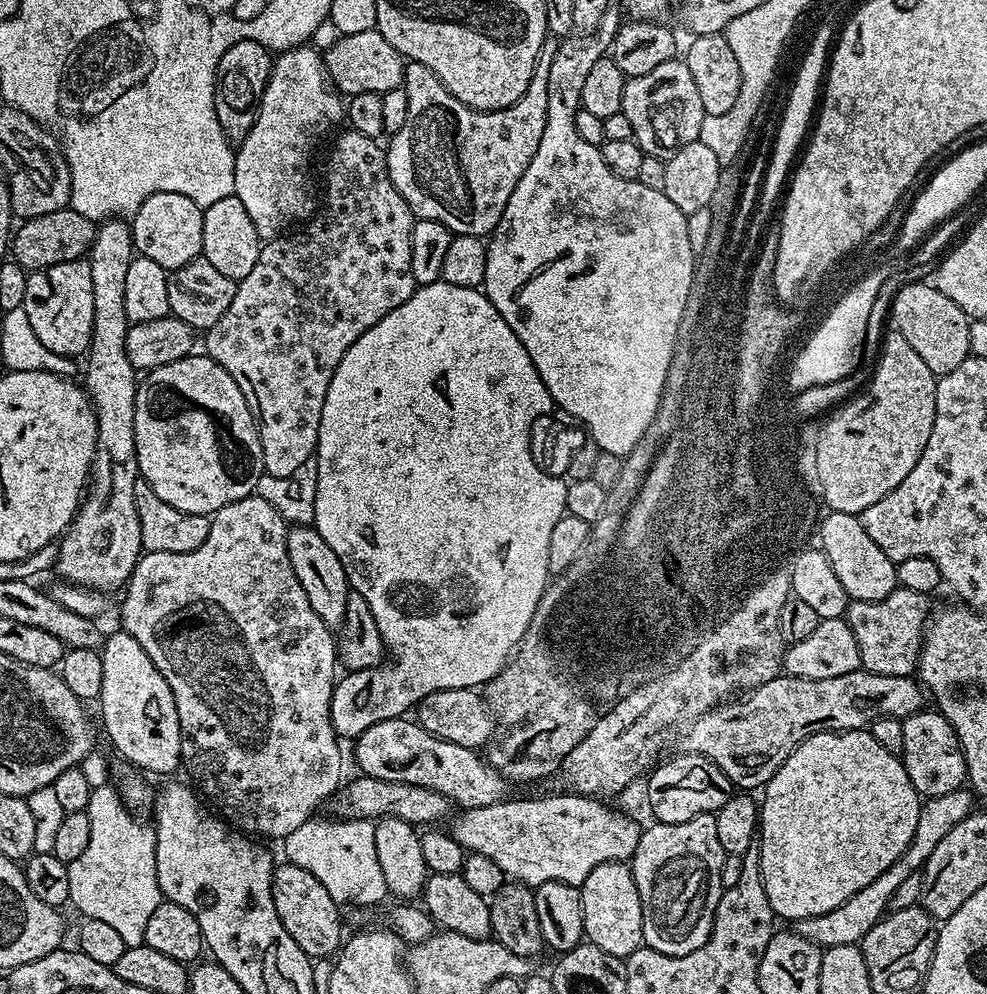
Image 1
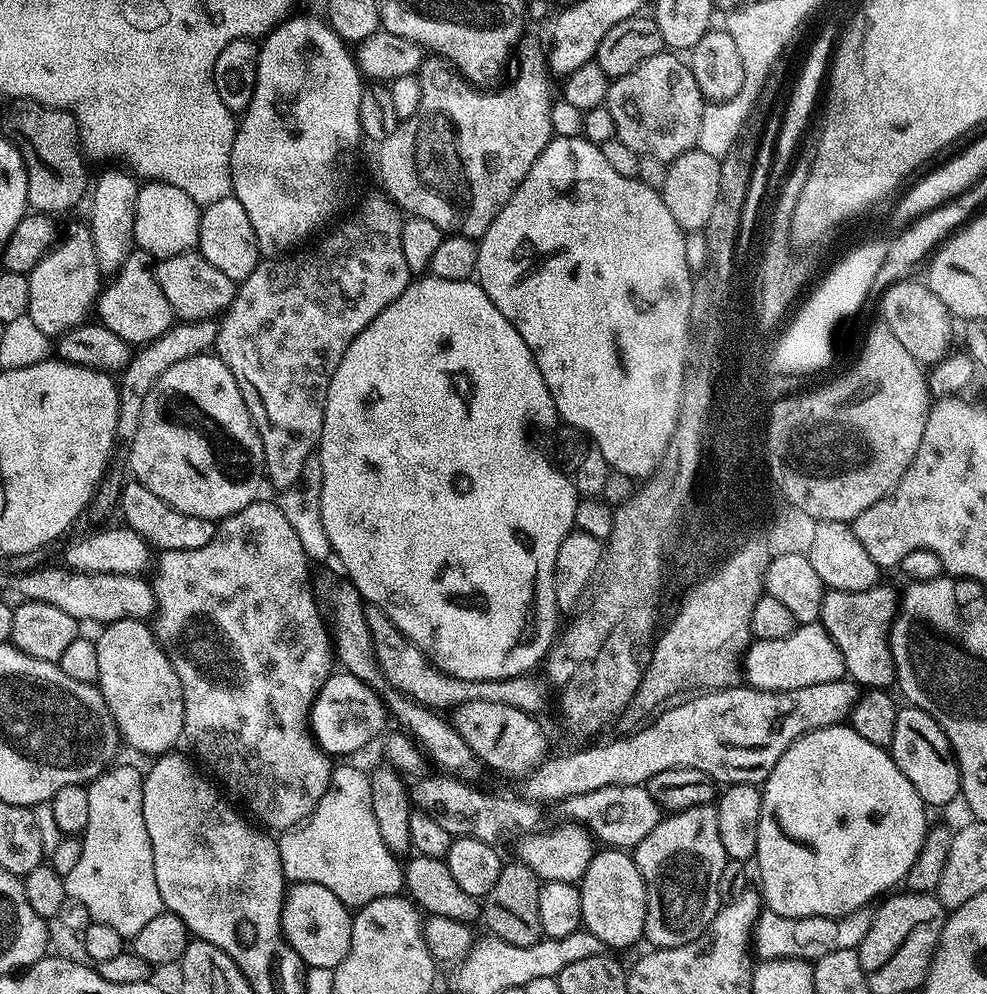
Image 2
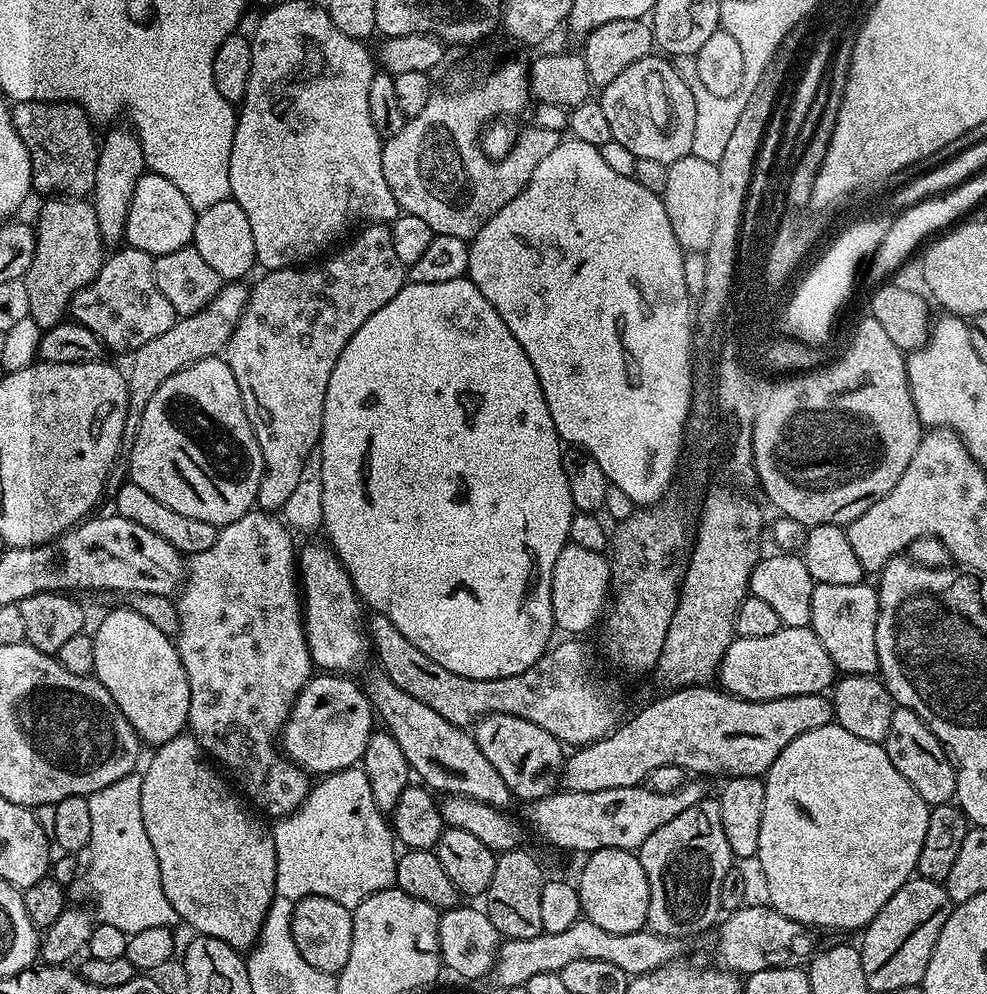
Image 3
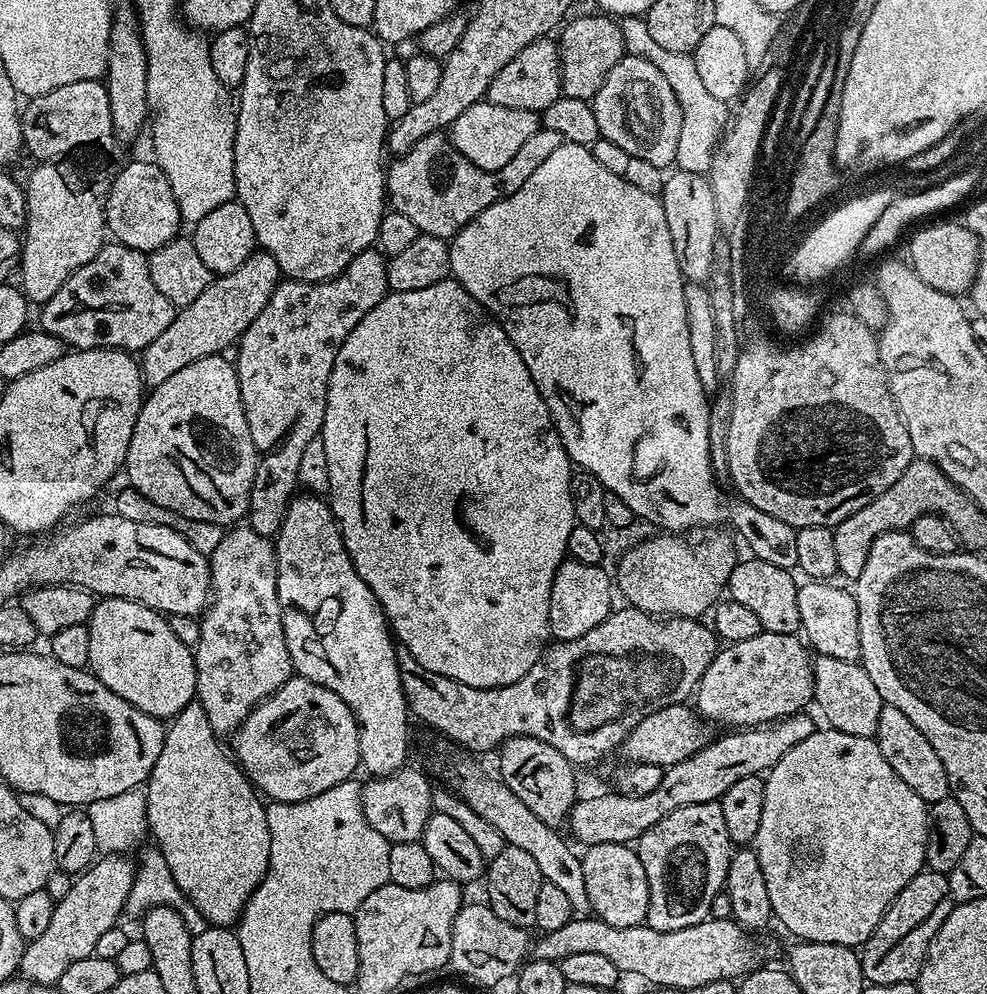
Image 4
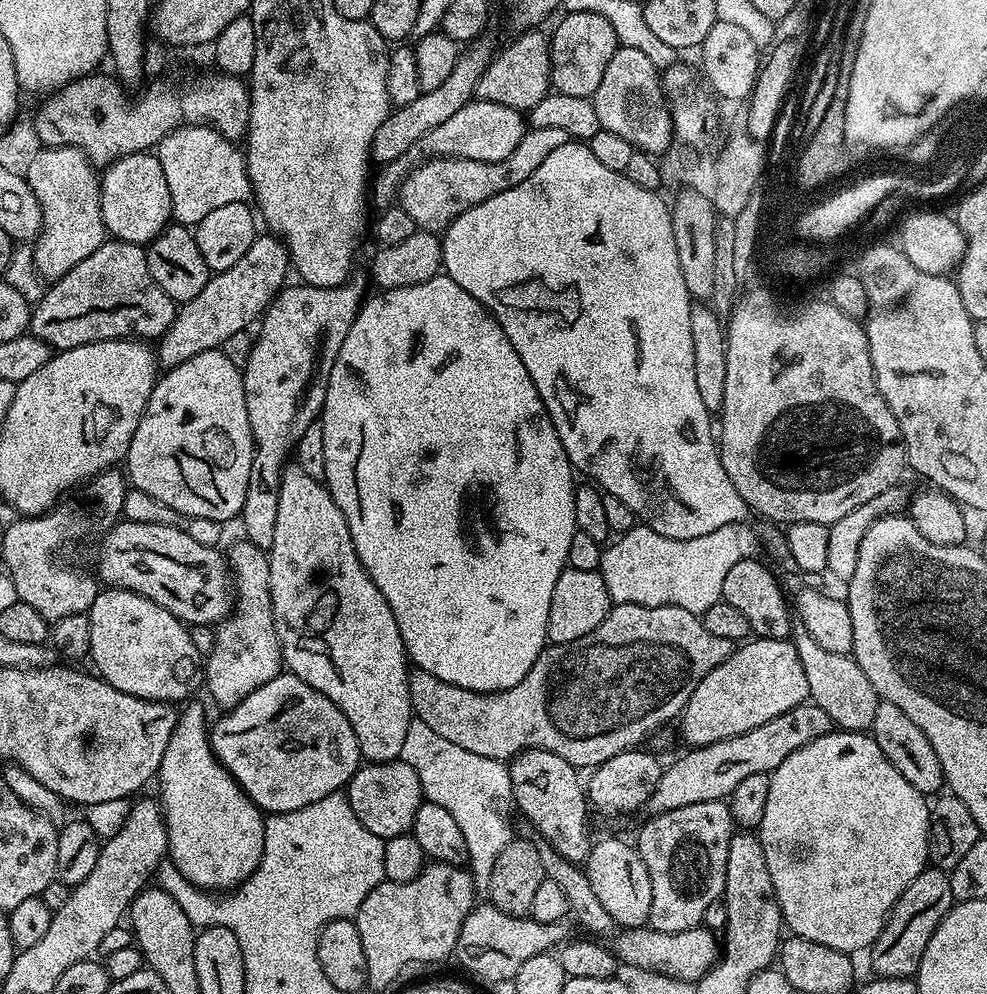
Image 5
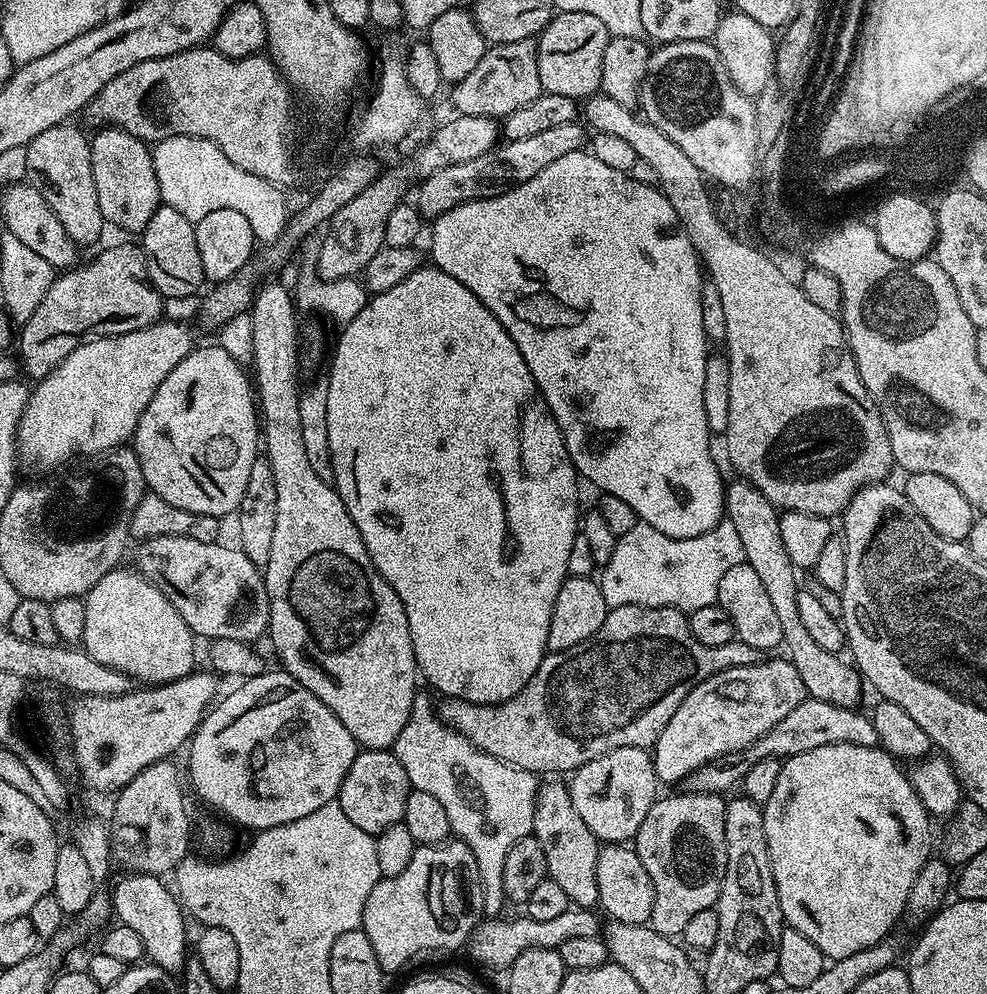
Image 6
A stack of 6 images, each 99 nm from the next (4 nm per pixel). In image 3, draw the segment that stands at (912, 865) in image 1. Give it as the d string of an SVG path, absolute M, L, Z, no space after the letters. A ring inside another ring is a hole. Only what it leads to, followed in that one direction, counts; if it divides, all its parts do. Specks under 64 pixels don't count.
M767 903L751 904L723 917L719 925L720 933L716 936L716 960L720 963L717 965L729 972L751 974L771 968L791 968L794 964L792 955L805 958L813 955L813 933L805 925L786 918L786 914Z

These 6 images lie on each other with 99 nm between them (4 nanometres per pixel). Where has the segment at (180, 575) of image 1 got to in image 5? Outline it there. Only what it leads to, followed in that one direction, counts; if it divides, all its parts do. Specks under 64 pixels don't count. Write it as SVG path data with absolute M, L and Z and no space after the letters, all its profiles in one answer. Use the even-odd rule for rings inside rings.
M237 540L237 544L226 552L234 577L234 590L238 595L234 614L215 629L216 651L207 657L204 669L206 689L224 710L242 702L251 692L258 690L258 686L264 686L282 672L280 639L270 598L268 553L249 540Z

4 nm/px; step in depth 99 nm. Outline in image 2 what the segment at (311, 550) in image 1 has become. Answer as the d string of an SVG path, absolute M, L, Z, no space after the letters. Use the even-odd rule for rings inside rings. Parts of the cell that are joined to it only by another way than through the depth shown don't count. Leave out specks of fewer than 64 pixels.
M343 575L328 576L325 580L316 580L314 592L318 597L319 603L326 609L326 620L330 625L330 639L334 649L335 659L345 668L347 675L353 681L365 684L368 688L373 688L378 695L384 696L388 703L388 708L405 724L407 735L411 736L422 748L425 753L438 764L457 764L464 768L474 760L470 746L462 742L462 738L452 727L451 723L444 720L439 711L425 708L423 704L417 704L415 700L399 692L396 688L391 688L382 674L382 670L376 661L374 646L370 638L370 628L366 626L366 614L364 605L366 603L360 591L353 586L351 580Z

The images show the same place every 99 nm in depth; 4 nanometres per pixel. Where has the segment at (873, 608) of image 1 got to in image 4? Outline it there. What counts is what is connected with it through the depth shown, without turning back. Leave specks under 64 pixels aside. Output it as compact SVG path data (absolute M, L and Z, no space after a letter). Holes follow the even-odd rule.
M804 582L799 585L798 610L800 614L800 632L803 639L810 645L813 653L830 658L842 658L842 662L857 662L860 658L860 622L855 595L844 588L839 588L836 582Z

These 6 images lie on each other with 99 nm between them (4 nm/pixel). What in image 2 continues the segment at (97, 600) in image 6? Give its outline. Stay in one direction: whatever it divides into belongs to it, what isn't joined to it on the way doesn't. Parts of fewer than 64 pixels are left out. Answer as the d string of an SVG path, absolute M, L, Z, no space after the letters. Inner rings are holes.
M120 620L114 621L110 624L105 624L99 630L100 636L95 637L96 649L98 650L98 687L104 696L106 706L110 710L110 714L116 723L116 731L120 733L123 743L129 744L136 752L145 752L148 758L155 758L157 756L165 755L177 747L176 743L181 743L183 730L183 694L182 686L179 684L178 676L175 673L174 666L171 665L170 658L163 651L159 641L156 639L156 633L143 620Z

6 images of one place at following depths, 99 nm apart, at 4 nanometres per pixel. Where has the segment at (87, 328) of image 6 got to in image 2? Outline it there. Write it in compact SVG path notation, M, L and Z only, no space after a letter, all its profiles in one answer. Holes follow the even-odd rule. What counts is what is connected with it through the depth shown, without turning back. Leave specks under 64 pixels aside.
M133 250L130 258L120 267L119 272L107 281L95 305L100 311L99 323L114 330L118 338L122 338L129 346L143 346L166 334L174 323L172 307L166 302L166 294L162 294L162 286L158 286L154 271L154 258L148 252Z

